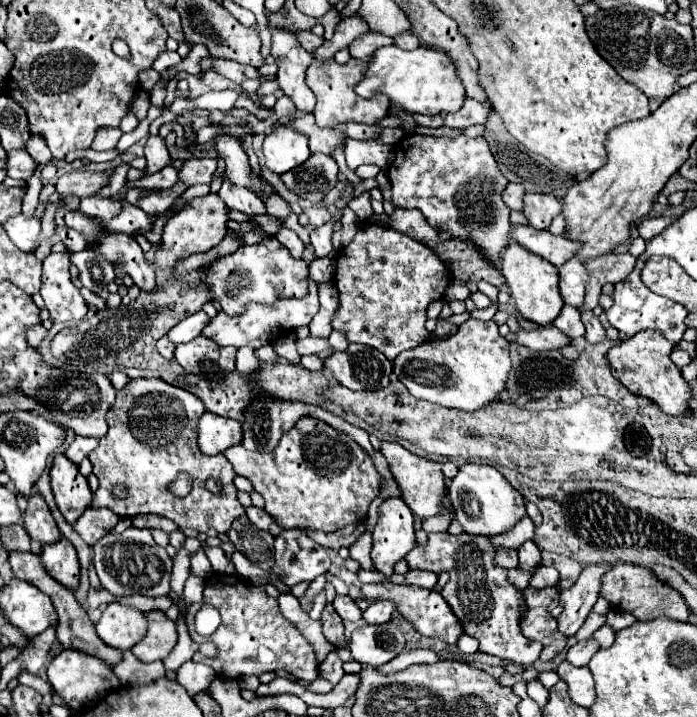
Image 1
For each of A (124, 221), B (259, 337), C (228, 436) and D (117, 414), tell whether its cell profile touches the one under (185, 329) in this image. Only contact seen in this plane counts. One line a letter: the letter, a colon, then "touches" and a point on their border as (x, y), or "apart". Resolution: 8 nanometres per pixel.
A: apart
B: touches (205, 325)
C: apart
D: apart

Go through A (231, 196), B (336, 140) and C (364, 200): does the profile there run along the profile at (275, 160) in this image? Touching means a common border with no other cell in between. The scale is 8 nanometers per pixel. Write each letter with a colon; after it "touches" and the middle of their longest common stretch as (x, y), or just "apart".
A: apart
B: touches (304, 135)
C: apart

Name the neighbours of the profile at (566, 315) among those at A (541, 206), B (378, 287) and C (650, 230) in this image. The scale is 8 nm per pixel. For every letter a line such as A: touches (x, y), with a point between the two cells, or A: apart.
A: apart
B: apart
C: apart

